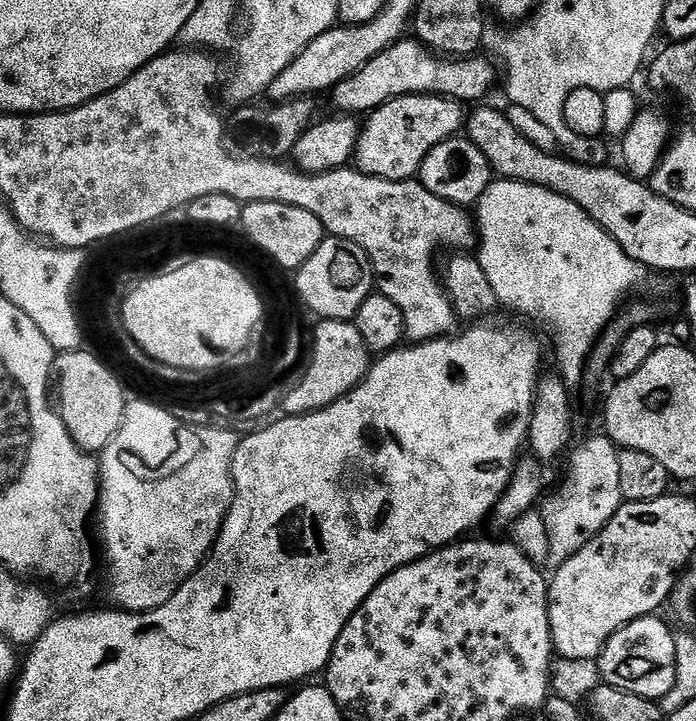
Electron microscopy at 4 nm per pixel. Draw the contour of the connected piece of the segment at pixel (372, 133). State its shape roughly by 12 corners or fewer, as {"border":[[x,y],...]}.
{"border":[[399,96],[367,113],[355,167],[413,179],[465,127],[449,96]]}

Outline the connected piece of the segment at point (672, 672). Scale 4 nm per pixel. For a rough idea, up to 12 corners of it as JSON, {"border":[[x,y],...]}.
{"border":[[653,614],[598,657],[603,683],[657,702],[676,685],[676,636]]}

